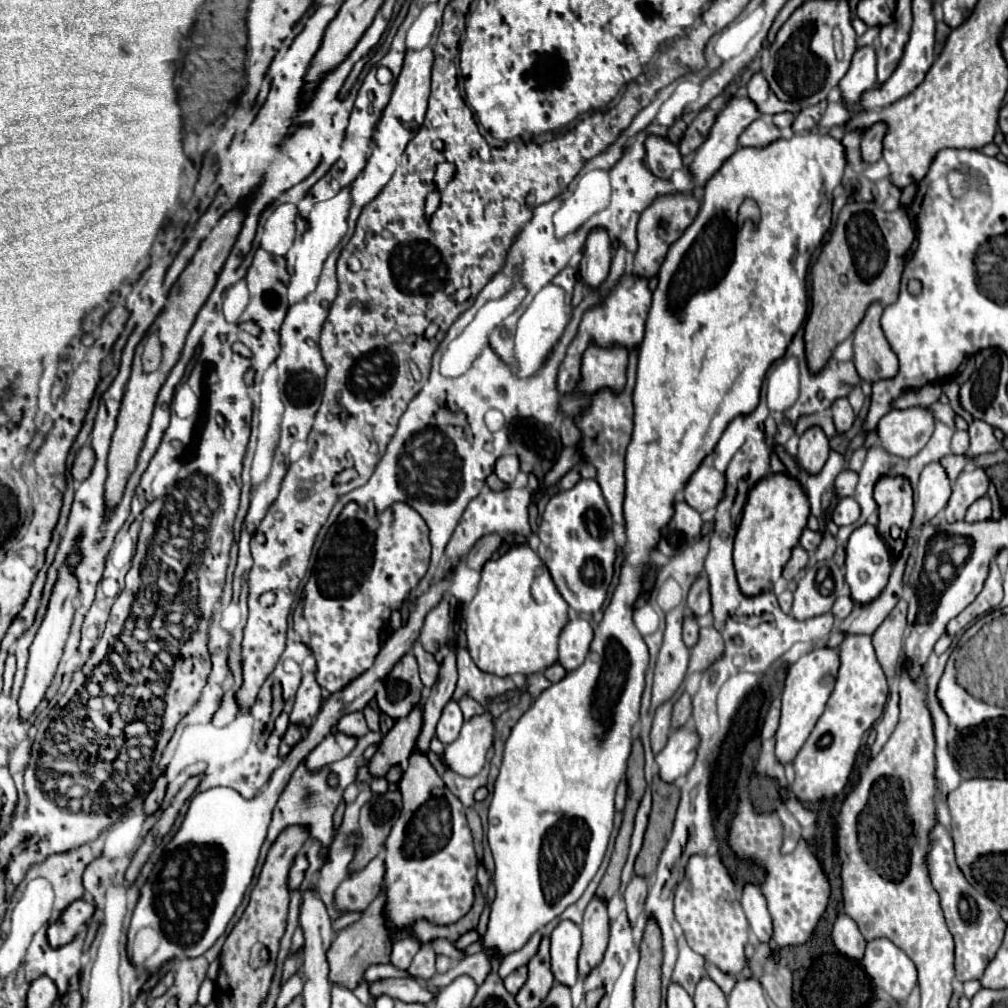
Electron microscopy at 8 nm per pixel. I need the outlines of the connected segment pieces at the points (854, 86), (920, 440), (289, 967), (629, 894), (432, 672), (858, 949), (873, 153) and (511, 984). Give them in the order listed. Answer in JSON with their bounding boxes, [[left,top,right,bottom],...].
[[840,45,876,105],[876,407,934,459],[282,950,303,984],[624,875,648,925],[412,641,438,687],[832,911,864,961],[860,123,884,163],[504,967,528,995]]

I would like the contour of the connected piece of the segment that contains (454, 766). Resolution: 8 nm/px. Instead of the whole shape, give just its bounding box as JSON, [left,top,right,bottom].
[444,711,494,777]

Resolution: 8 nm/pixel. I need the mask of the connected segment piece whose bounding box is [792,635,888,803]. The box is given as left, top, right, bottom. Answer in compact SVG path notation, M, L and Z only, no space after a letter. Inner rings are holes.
M868 635L846 637L838 647L838 655L840 655L840 671L838 671L836 687L826 703L826 711L822 713L808 741L804 743L804 747L794 759L796 781L792 785L792 791L800 803L830 799L846 787L856 753L862 743L862 735L882 715L882 709L888 697L888 683L876 659L872 637ZM826 733L832 735L832 743L826 749L820 749L818 741Z

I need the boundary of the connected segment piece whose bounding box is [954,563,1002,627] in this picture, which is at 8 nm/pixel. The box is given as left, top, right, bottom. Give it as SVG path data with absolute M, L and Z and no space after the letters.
M992 563L990 567L990 575L984 583L982 593L976 597L974 603L970 603L954 621L958 623L958 627L966 627L970 621L974 621L978 615L998 607L1002 601L1002 573L998 571L996 563Z

